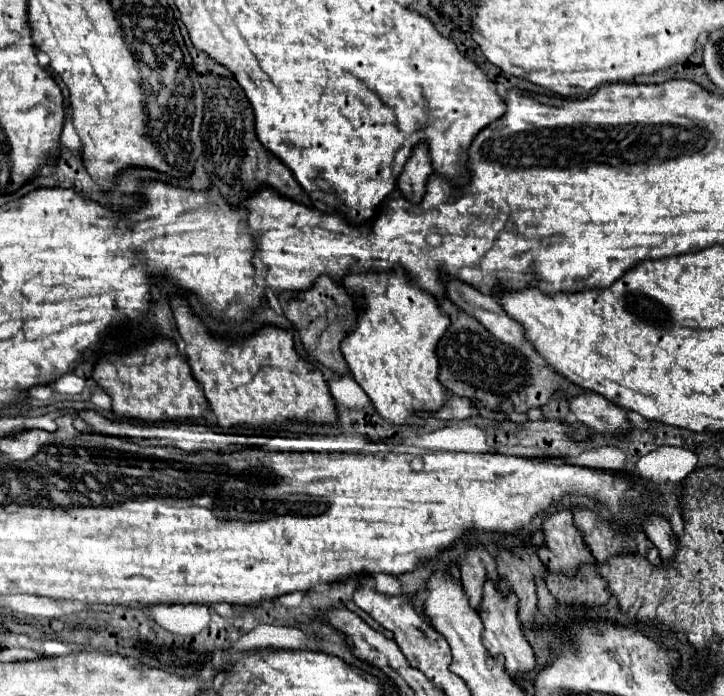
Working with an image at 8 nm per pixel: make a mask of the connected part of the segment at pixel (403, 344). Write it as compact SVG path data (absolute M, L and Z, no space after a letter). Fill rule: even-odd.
M395 268L395 272L365 272L359 276L345 276L343 286L349 296L351 292L363 292L363 296L367 296L367 306L357 312L357 326L343 338L341 352L355 382L367 392L375 410L397 426L409 424L411 418L415 418L415 410L439 410L447 400L447 390L443 390L437 380L439 362L435 346L447 330L449 320L443 316L443 312L439 312L435 298L427 296L427 292L419 292L415 284L407 284L407 276L403 276L399 268Z

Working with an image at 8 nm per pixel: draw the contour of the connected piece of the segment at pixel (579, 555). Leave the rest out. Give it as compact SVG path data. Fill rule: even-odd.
M557 510L543 520L545 544L537 548L537 556L553 572L575 574L583 562L595 562L583 534L573 524L571 510Z

